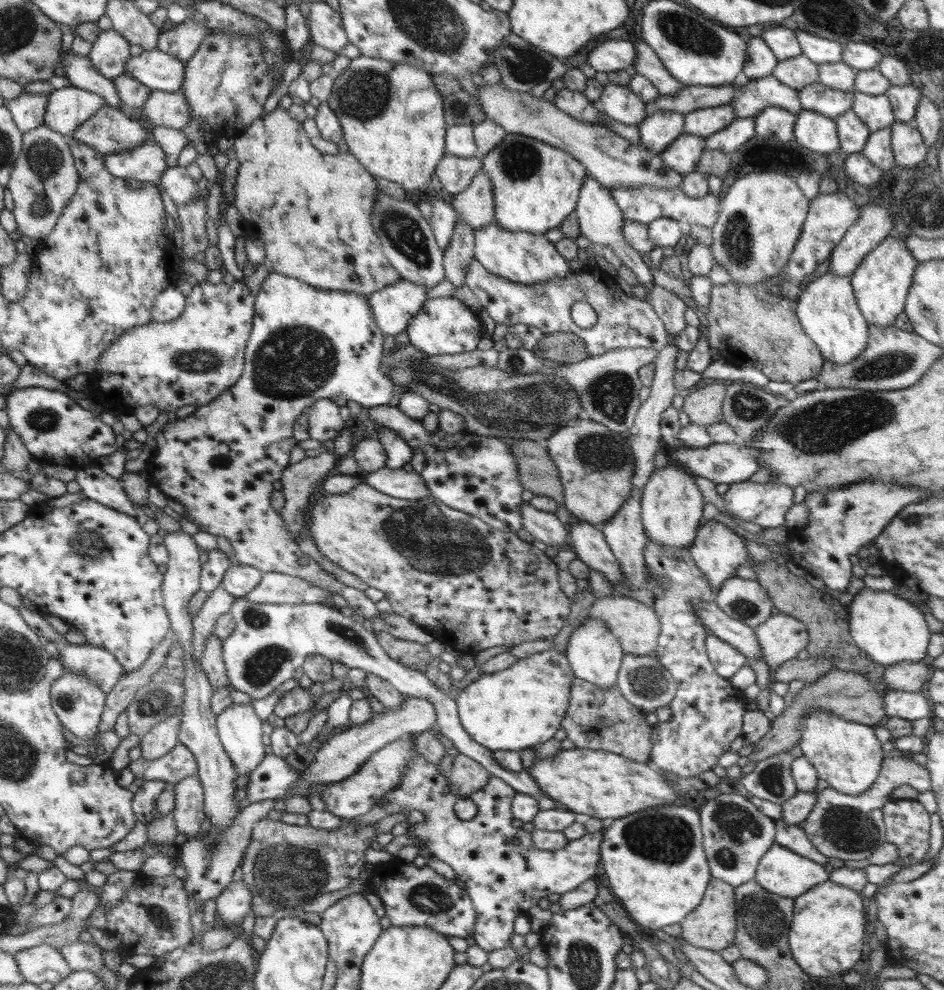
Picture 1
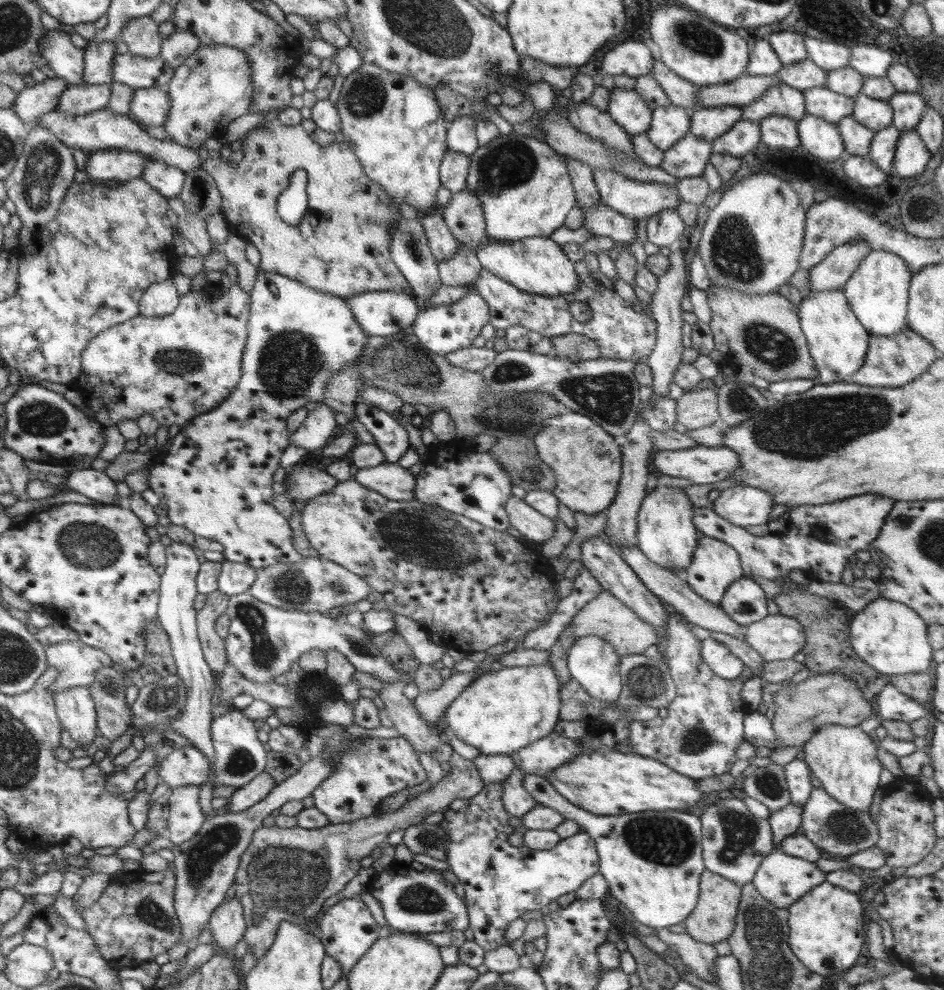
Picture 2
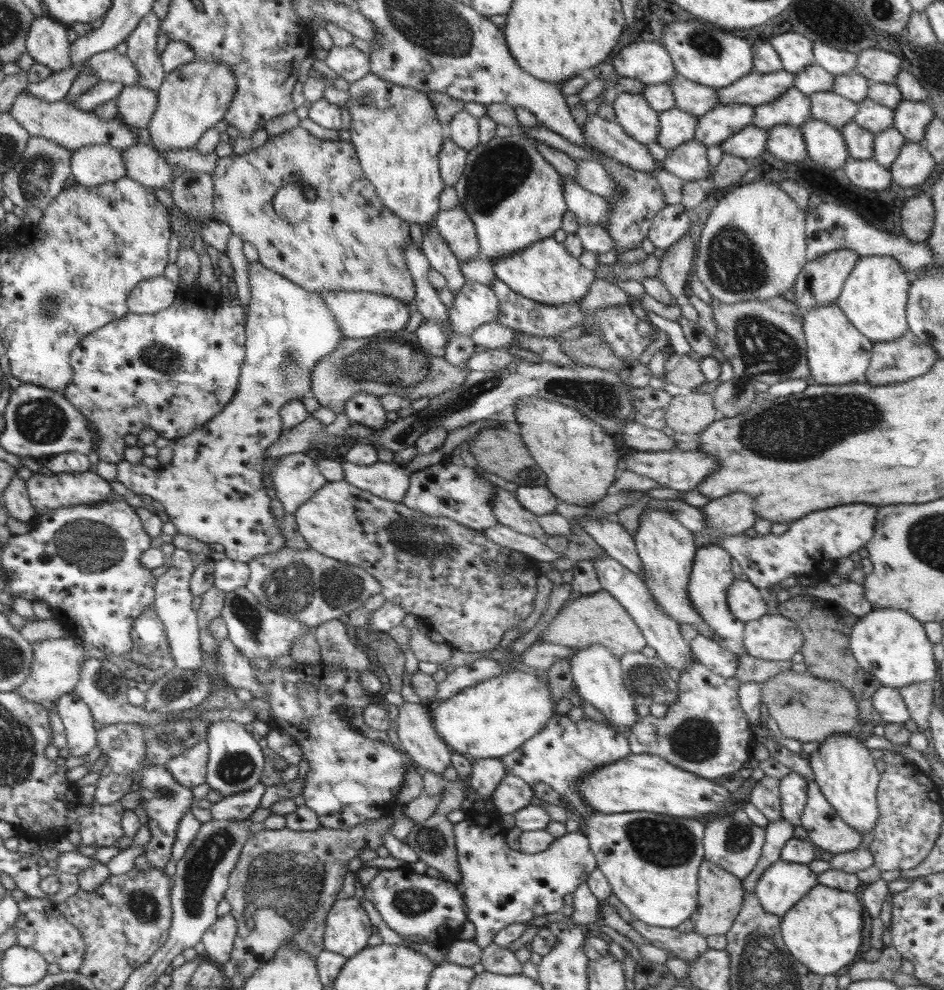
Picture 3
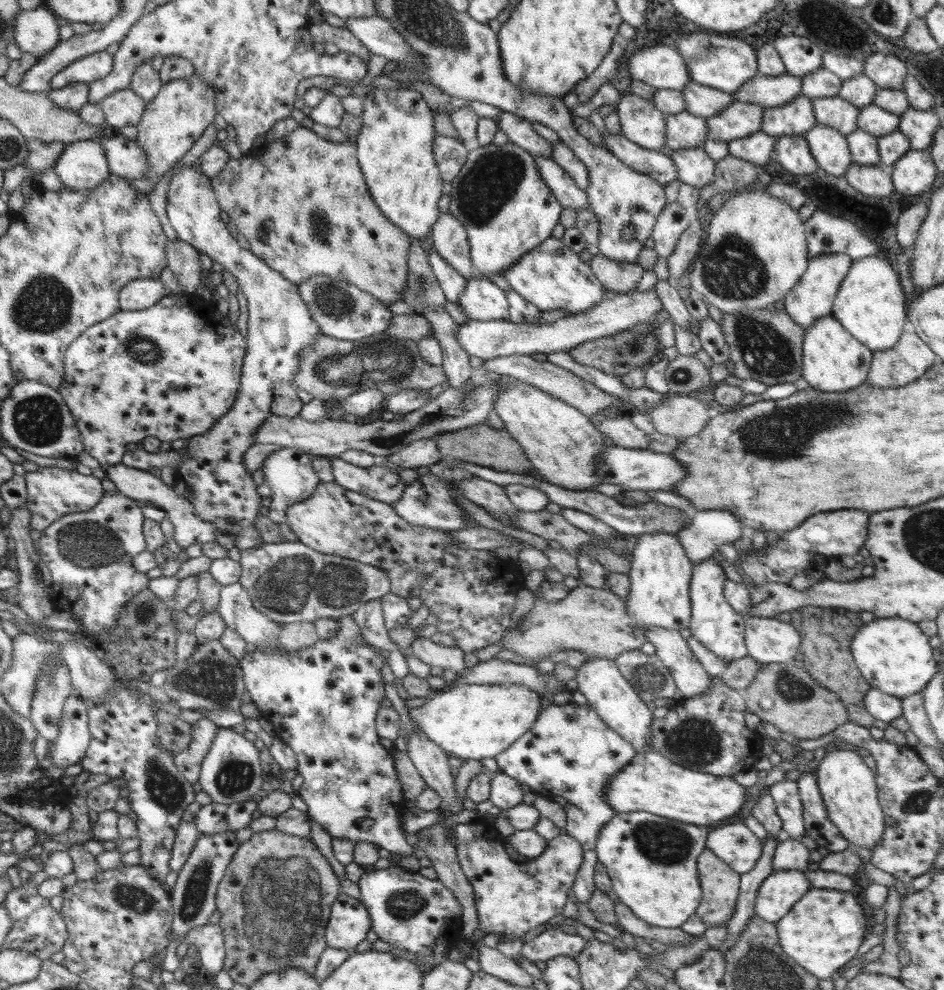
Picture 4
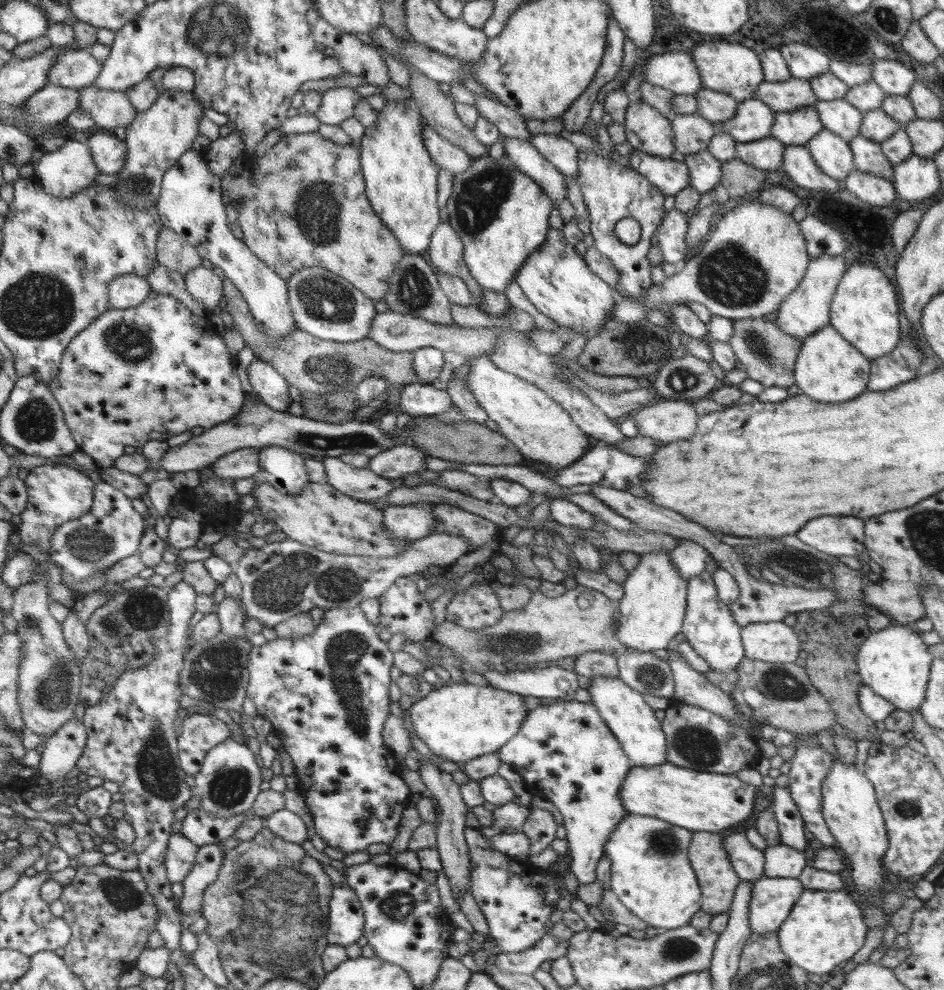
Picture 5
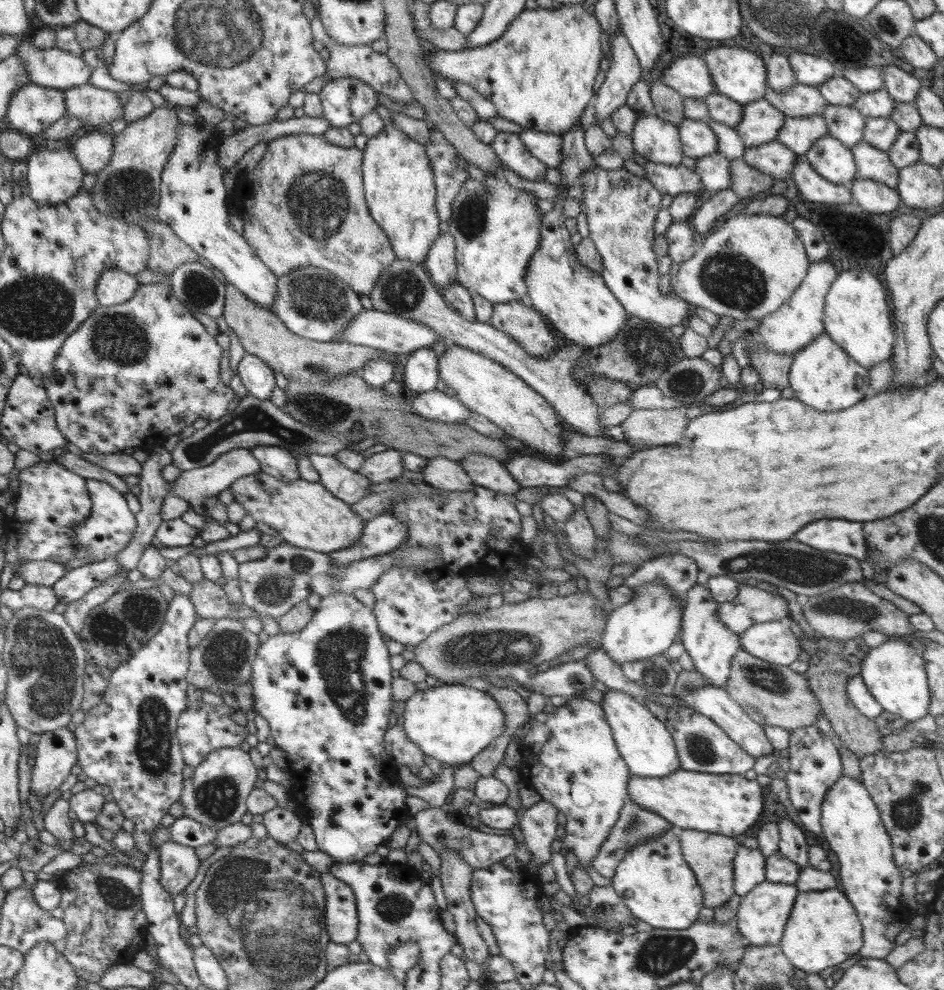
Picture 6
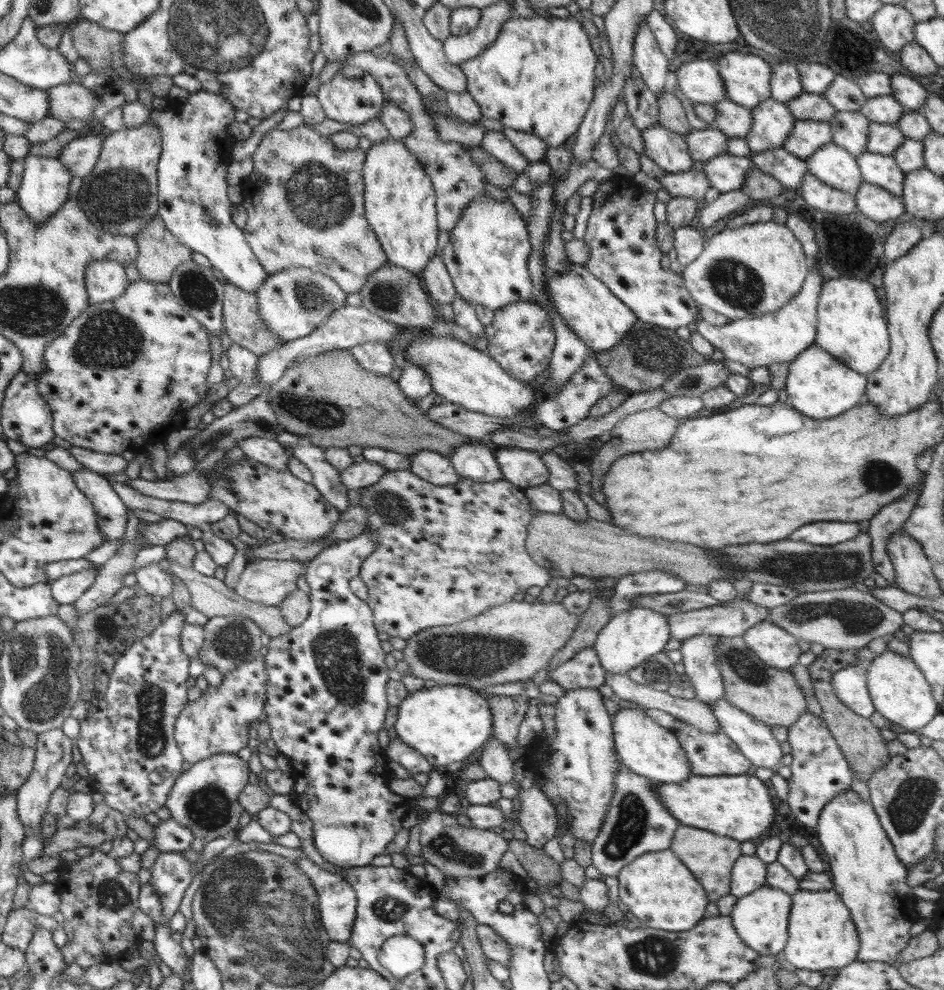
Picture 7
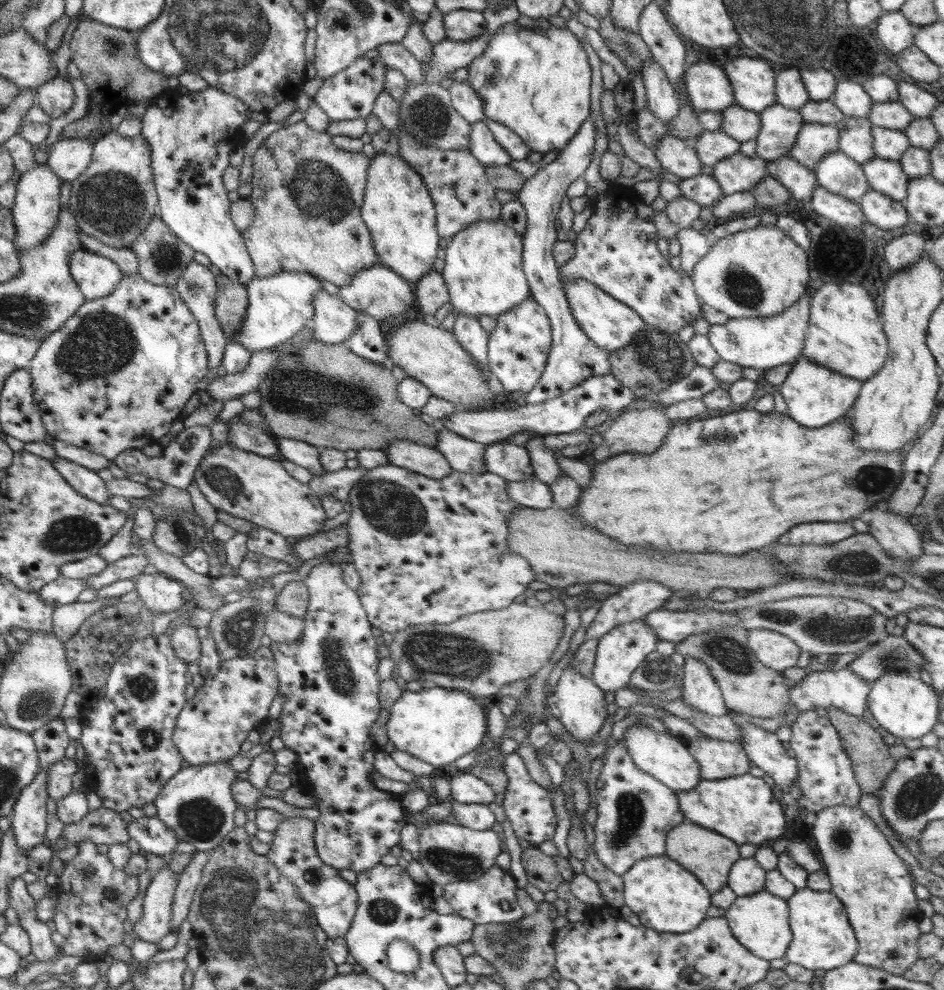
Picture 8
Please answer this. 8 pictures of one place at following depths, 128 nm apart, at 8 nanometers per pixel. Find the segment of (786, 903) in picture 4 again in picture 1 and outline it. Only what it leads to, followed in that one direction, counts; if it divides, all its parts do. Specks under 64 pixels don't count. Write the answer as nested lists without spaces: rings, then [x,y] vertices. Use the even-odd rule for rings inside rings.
[[[776,842],[766,851],[766,854],[759,860],[755,877],[753,878],[763,889],[779,897],[795,899],[804,894],[818,883],[830,880],[829,873],[824,865],[818,864],[809,858],[796,854],[793,850]]]

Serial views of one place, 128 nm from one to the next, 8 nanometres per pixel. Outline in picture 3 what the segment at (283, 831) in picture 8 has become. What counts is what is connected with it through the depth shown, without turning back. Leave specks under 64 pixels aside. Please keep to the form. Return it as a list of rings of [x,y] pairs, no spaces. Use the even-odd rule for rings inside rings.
[[[336,899],[326,917],[323,943],[326,950],[348,959],[367,947],[373,933],[375,928],[358,899]]]

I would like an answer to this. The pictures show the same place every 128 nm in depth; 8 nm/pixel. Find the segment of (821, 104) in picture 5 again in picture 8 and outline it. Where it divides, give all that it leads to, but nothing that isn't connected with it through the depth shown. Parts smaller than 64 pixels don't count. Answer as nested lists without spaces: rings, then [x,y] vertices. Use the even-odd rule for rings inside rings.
[[[846,117],[838,124],[838,148],[858,164],[876,157],[873,149],[871,123],[867,118]]]

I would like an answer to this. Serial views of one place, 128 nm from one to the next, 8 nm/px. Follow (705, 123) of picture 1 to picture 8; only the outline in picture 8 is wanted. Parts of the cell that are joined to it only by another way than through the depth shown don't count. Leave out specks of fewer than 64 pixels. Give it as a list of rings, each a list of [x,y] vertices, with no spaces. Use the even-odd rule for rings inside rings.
[[[776,103],[762,110],[758,118],[760,126],[755,138],[755,154],[766,161],[790,157],[790,149],[794,146],[804,124],[800,112]]]

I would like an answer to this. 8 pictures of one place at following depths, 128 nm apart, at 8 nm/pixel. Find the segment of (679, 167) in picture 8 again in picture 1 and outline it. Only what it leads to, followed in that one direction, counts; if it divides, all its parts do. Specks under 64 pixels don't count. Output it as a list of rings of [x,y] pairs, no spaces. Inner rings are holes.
[[[609,83],[600,95],[600,110],[612,120],[628,125],[638,126],[649,115],[648,104],[642,101],[627,86]]]

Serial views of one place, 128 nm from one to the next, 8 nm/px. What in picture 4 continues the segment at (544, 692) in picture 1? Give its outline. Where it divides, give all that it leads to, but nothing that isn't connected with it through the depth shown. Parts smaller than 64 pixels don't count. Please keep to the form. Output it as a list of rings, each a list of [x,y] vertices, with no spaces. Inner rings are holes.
[[[450,684],[447,688],[434,691],[420,707],[409,709],[409,716],[449,756],[459,759],[495,758],[503,750],[514,744],[538,718],[541,694],[517,684]]]

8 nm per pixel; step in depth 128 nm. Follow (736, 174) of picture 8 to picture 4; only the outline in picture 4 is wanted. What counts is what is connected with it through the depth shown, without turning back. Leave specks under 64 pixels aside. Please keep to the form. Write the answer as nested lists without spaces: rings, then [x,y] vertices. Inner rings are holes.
[[[696,147],[689,149],[678,149],[672,152],[670,158],[676,165],[678,172],[678,180],[689,186],[701,189],[714,183],[715,178],[715,161],[713,161],[707,154],[704,148]]]

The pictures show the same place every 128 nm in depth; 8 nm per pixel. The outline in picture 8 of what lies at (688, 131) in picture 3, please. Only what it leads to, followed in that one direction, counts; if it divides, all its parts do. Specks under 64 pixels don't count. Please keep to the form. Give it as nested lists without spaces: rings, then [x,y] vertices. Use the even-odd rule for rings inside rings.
[[[721,129],[702,131],[697,138],[695,151],[703,164],[714,166],[717,162],[739,152],[740,141],[724,134]]]

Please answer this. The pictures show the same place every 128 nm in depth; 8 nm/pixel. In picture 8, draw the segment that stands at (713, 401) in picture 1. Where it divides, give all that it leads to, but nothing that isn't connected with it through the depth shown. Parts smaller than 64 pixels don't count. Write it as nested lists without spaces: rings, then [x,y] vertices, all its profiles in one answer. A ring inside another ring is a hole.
[[[655,408],[633,409],[629,412],[622,413],[612,423],[608,429],[602,434],[602,443],[600,448],[592,453],[592,462],[602,462],[607,458],[613,457],[620,453],[637,452],[642,454],[652,454],[654,450],[658,450],[662,446],[664,438],[672,427],[672,420],[669,419],[662,410]]]

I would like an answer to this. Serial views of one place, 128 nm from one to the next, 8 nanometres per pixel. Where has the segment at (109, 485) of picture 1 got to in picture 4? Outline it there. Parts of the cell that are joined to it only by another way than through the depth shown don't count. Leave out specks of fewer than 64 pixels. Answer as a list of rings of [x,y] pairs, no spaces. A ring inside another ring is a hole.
[[[40,467],[34,472],[27,472],[24,476],[27,486],[26,507],[30,512],[30,528],[44,532],[52,522],[64,515],[86,513],[98,504],[105,490],[100,479],[94,475],[84,475],[79,471],[68,471],[60,467]]]

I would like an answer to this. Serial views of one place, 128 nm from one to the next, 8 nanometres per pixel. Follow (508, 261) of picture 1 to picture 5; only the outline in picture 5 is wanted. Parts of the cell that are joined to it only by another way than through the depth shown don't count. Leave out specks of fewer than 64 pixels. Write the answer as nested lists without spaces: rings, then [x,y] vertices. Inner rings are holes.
[[[551,226],[545,242],[529,254],[525,264],[518,269],[515,280],[538,311],[558,326],[566,326],[586,338],[602,332],[614,321],[611,318],[614,305],[622,298],[618,291],[610,288],[588,268],[583,256],[576,252],[575,245],[570,244],[561,231]]]

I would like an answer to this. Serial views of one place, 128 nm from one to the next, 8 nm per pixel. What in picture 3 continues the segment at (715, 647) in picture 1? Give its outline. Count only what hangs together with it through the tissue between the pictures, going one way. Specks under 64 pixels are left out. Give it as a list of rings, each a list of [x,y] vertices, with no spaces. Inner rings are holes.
[[[697,635],[690,643],[694,658],[706,669],[724,678],[732,678],[738,669],[738,657],[716,643],[714,639]]]

